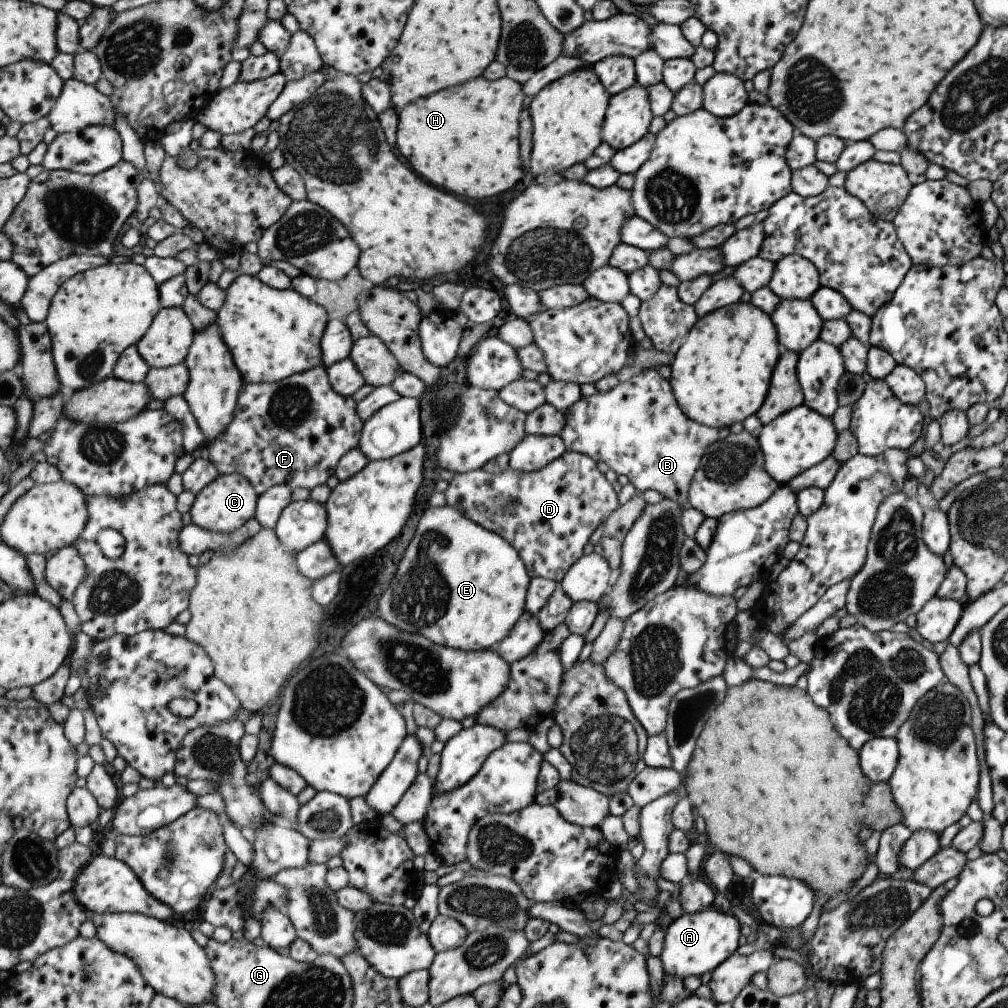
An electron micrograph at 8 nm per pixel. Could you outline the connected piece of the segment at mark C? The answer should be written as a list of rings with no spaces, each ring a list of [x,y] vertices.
[[[221,475],[196,495],[196,501],[190,510],[192,524],[216,533],[232,533],[256,516],[259,501],[260,495],[256,487],[245,475]]]

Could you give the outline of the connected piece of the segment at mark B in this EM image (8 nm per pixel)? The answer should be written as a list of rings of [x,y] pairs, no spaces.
[[[655,368],[642,370],[627,382],[618,382],[606,393],[586,390],[564,414],[565,424],[560,437],[565,450],[586,454],[595,462],[607,464],[617,475],[627,476],[636,494],[657,490],[663,499],[677,501],[681,506],[687,506],[688,488],[701,455],[712,442],[729,433],[728,427],[708,427],[687,418],[677,406],[670,382],[661,378]]]

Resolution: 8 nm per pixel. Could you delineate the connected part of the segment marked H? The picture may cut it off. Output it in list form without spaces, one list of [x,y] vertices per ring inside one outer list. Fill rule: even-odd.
[[[509,77],[495,80],[475,78],[433,93],[433,98],[417,98],[417,102],[398,110],[395,146],[399,154],[433,186],[441,186],[455,196],[483,200],[509,190],[519,180],[527,180],[518,147],[518,118],[524,96],[521,85]]]

